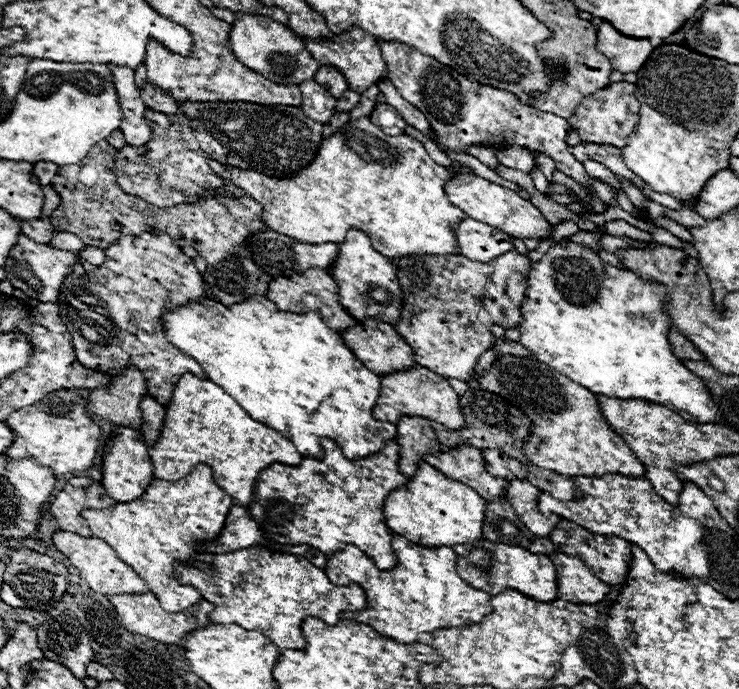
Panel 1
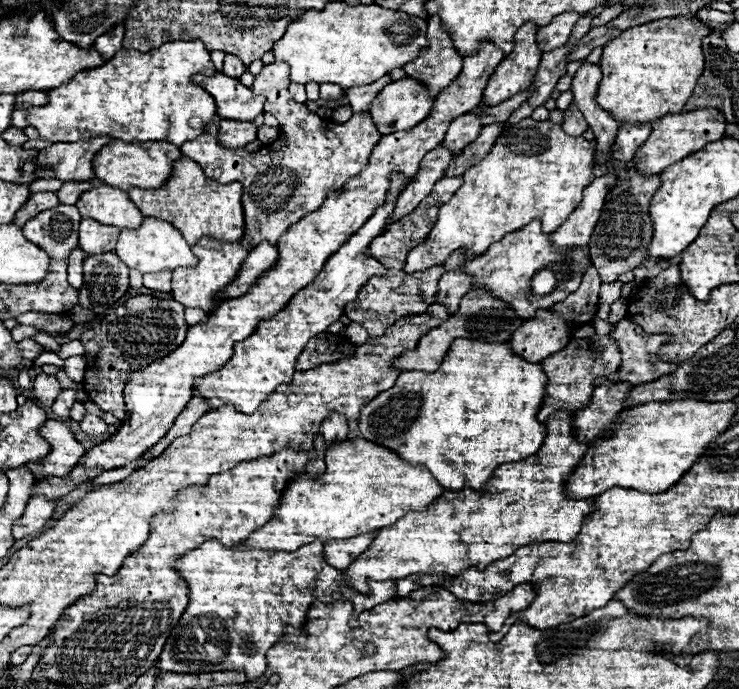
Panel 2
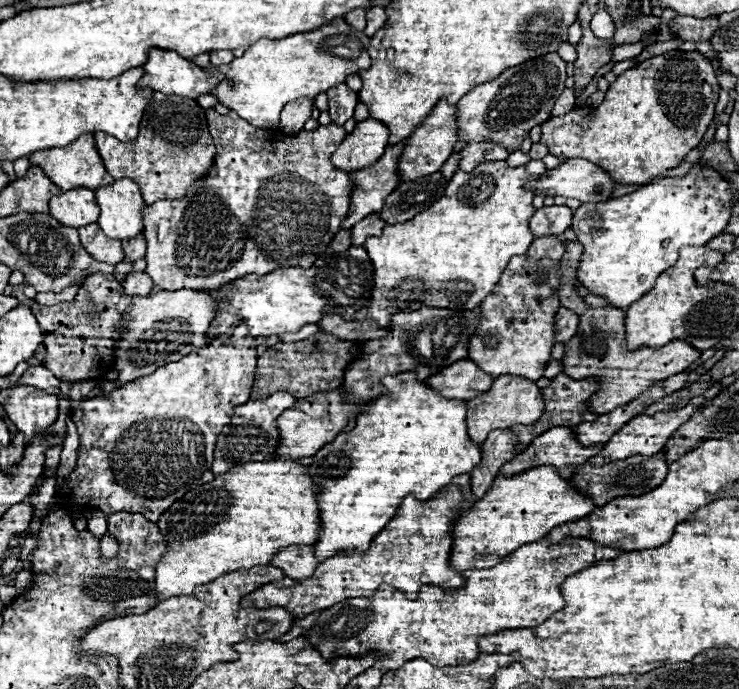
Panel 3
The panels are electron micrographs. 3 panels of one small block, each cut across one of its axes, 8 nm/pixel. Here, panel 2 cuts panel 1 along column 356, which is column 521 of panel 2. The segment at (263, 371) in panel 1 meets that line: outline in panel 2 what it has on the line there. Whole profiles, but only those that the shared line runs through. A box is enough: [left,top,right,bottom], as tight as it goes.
[358,338,546,492]

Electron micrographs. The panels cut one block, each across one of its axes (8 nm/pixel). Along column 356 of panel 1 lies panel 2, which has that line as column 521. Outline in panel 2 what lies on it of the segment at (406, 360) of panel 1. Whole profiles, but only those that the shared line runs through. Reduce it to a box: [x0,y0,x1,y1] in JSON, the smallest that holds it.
[508,310,570,364]

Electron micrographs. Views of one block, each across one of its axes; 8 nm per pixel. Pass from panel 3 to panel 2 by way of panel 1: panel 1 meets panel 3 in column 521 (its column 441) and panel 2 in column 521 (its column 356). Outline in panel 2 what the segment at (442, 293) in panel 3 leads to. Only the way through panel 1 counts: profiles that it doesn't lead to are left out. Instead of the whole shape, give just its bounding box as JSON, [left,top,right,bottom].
[404,118,594,272]

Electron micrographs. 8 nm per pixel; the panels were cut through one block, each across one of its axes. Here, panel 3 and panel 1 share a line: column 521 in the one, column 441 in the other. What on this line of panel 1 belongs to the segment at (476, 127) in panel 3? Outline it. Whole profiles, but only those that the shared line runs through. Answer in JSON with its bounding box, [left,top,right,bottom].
[378,40,618,202]

